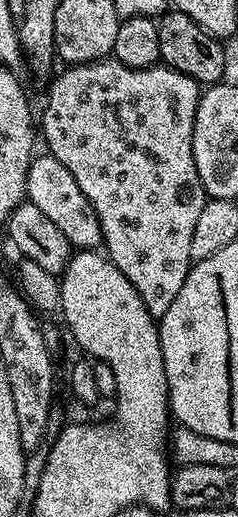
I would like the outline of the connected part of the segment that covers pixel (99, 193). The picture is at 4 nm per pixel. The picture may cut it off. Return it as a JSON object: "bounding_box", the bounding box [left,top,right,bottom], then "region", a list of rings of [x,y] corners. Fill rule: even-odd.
{"bounding_box":[43,58,206,317],"region":[[[115,58],[95,60],[89,64],[74,64],[63,70],[65,72],[49,86],[48,97],[44,100],[43,143],[45,140],[50,155],[58,158],[58,162],[62,162],[62,166],[66,166],[70,174],[74,174],[82,194],[86,194],[90,206],[94,206],[94,214],[100,223],[102,248],[108,259],[114,262],[114,266],[118,266],[118,270],[122,270],[122,274],[126,274],[126,278],[130,278],[134,290],[138,290],[142,302],[146,302],[146,310],[150,310],[150,314],[154,317],[162,317],[166,314],[166,310],[170,310],[170,302],[174,302],[178,290],[182,290],[182,282],[186,282],[188,270],[194,263],[190,258],[190,238],[194,238],[194,225],[202,215],[202,206],[206,199],[204,187],[198,178],[198,166],[194,166],[192,145],[194,114],[198,110],[202,86],[194,78],[167,66],[131,68]]]}

